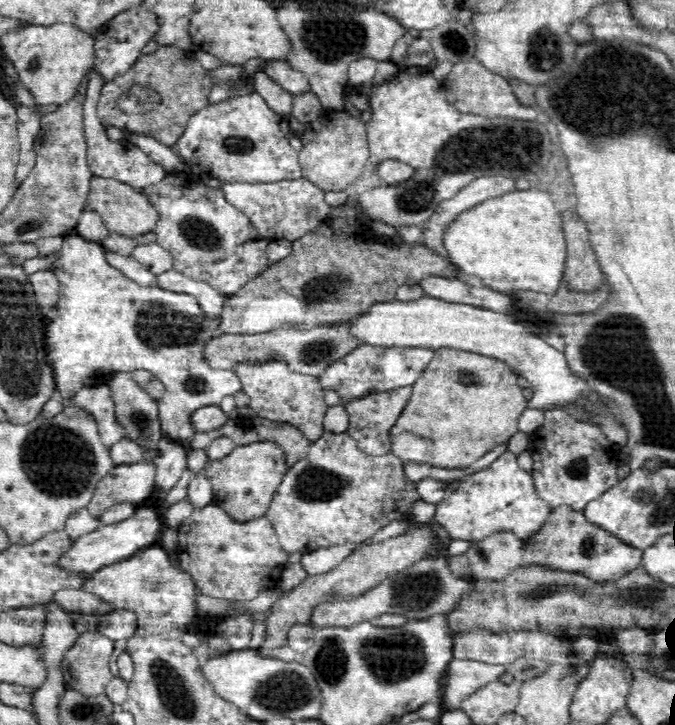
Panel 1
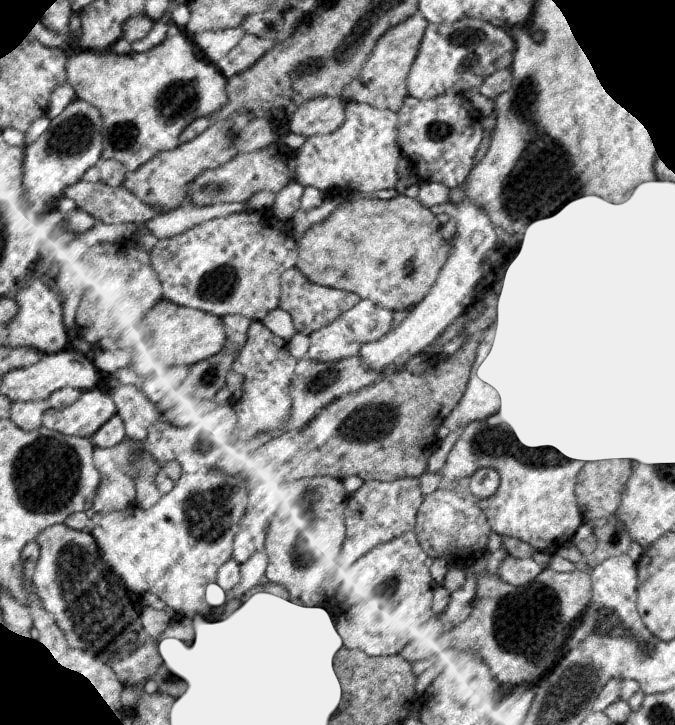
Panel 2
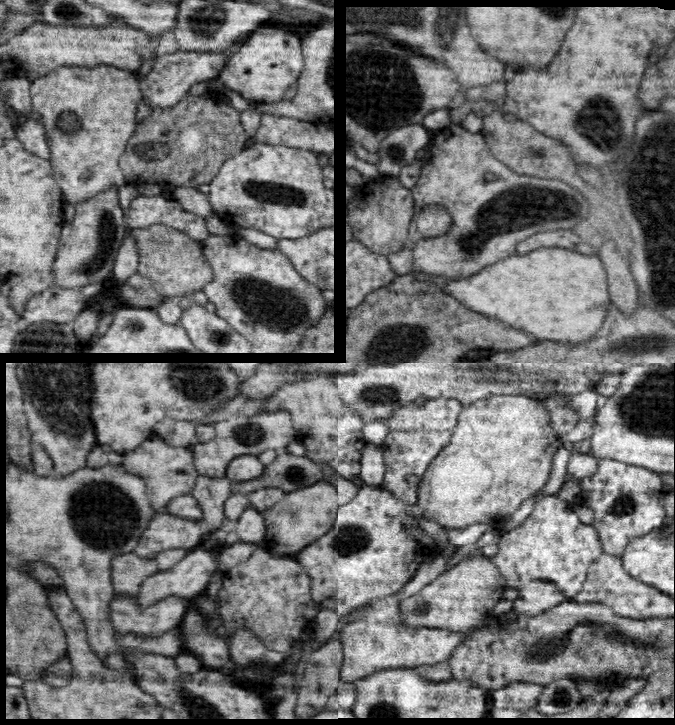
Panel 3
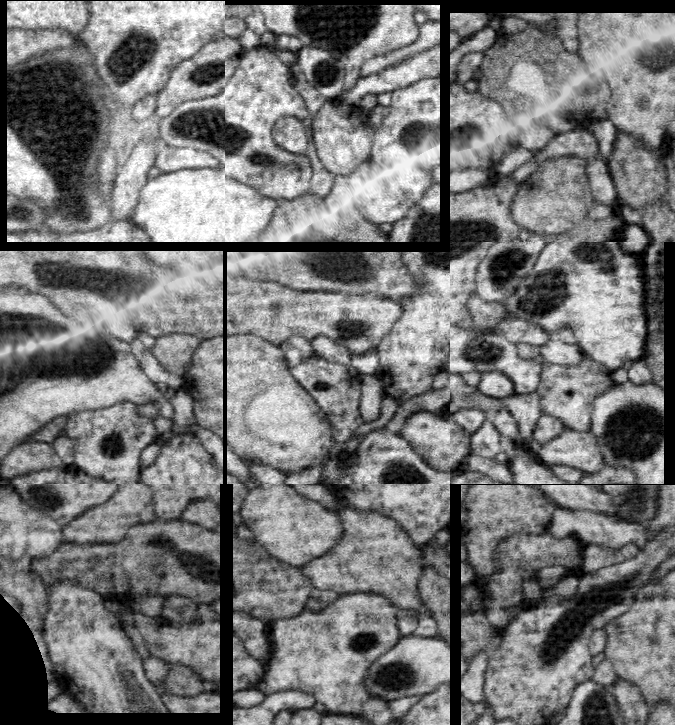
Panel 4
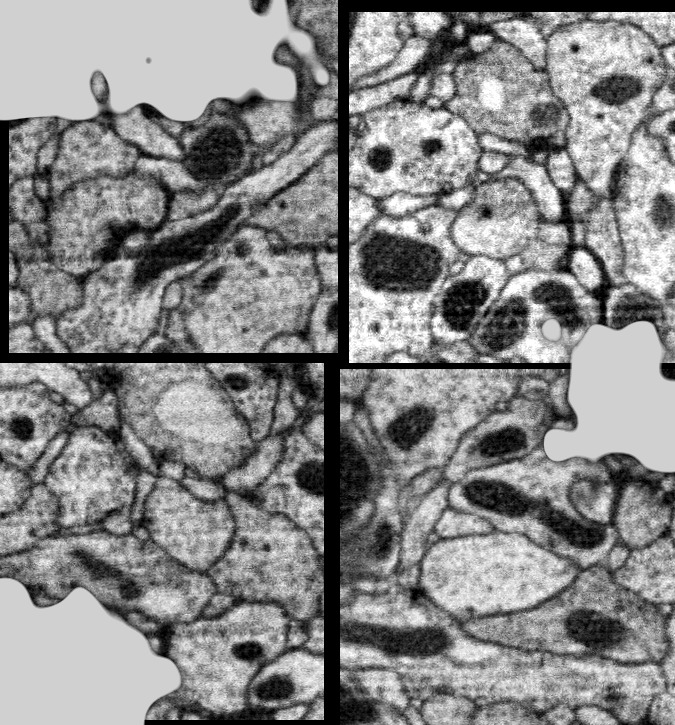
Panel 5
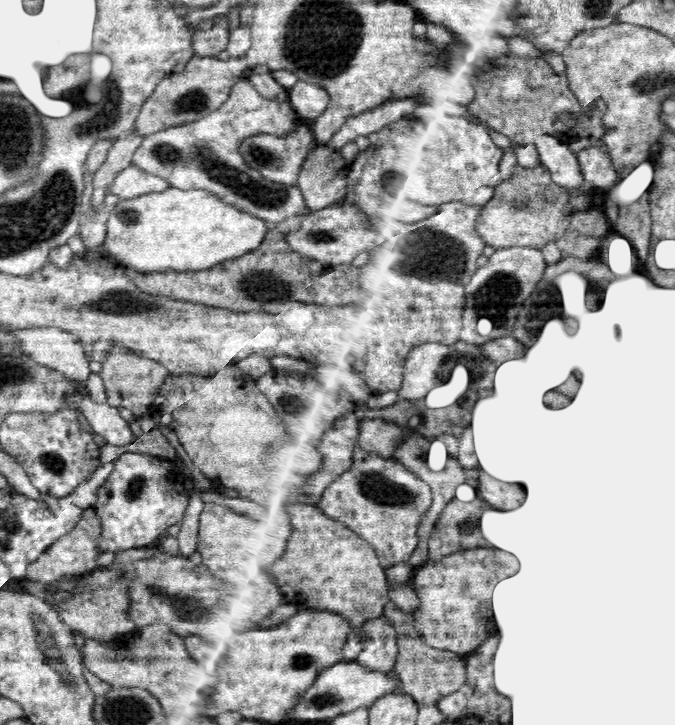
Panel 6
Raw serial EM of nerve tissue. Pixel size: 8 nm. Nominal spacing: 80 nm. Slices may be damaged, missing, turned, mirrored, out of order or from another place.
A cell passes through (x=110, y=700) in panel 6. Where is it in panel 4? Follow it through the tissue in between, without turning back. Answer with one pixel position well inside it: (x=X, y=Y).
(x=183, y=682)

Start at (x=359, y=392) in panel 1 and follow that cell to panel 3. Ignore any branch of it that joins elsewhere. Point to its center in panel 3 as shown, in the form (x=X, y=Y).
(x=441, y=414)

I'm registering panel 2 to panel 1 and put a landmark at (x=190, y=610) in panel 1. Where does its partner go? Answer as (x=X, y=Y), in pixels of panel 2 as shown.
(x=55, y=273)

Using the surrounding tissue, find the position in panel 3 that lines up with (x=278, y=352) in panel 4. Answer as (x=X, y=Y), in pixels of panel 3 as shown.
(x=462, y=413)

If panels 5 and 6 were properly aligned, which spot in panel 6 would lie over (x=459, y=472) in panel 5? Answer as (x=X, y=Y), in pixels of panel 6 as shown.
(x=140, y=134)

